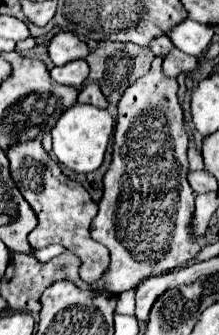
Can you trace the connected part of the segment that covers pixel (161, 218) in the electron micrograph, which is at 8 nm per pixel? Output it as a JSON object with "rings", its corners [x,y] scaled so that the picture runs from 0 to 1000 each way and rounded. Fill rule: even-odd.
{"rings":[[[708,173],[689,209],[616,239],[534,310],[534,376],[516,400],[516,478],[498,507],[470,525],[470,585],[452,597],[452,639],[416,669],[416,710],[461,722],[507,752],[507,788],[489,818],[425,848],[416,860],[489,860],[516,878],[553,878],[662,824],[781,806],[863,770],[881,770],[918,734],[872,716],[863,663],[881,645],[881,567],[854,543],[863,478],[854,430],[863,406],[836,376],[836,322],[817,310],[817,251],[790,233],[763,233],[735,209],[735,173]]]}

